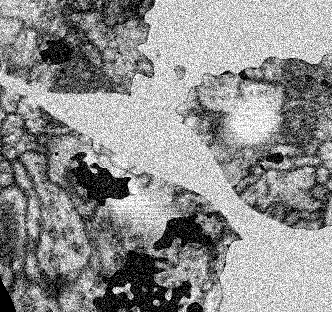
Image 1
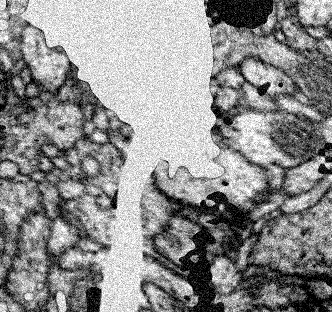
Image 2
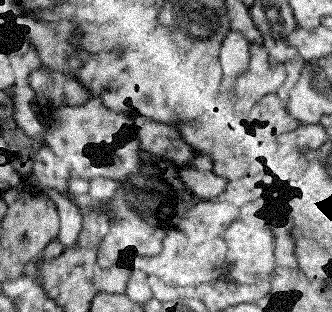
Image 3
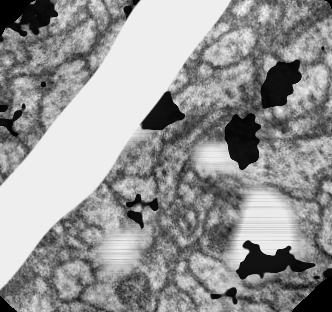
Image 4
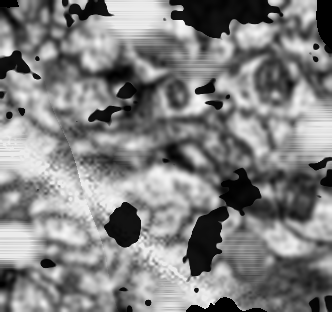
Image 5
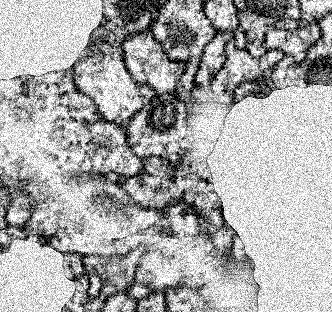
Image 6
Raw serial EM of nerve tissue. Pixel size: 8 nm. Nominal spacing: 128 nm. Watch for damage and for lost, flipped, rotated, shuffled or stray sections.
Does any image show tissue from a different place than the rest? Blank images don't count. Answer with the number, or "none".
2

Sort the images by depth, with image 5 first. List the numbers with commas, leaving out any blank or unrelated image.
5, 4, 6, 1, 3

